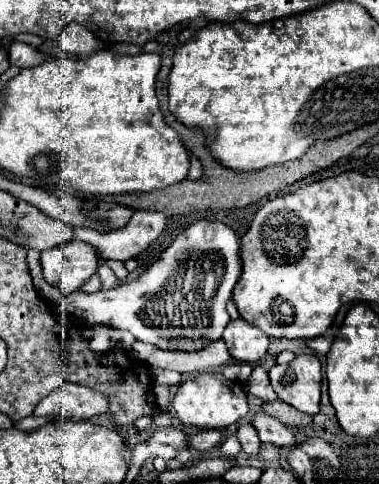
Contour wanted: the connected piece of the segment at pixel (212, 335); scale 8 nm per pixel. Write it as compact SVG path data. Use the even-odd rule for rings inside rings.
M198 220L188 226L144 274L130 284L106 292L72 292L54 301L62 318L81 323L104 322L128 330L136 340L162 350L198 352L222 338L228 324L226 302L238 282L240 238L222 222Z

